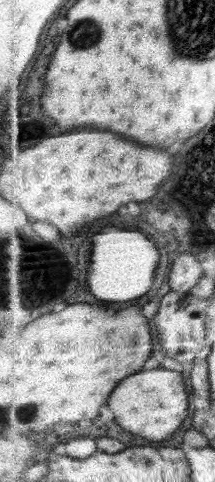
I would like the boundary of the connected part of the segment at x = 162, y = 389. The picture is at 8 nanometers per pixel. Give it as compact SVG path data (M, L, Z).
M163 367L155 370L143 370L129 380L123 380L119 388L113 392L109 406L113 408L117 422L133 432L133 436L140 436L153 442L167 440L179 431L189 418L189 391L183 374Z

